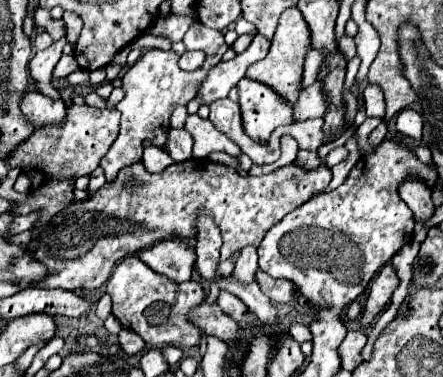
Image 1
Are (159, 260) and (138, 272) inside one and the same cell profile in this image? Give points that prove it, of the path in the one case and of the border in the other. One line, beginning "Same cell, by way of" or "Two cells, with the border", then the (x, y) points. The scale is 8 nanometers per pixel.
Two cells, with the border (137, 254), (150, 269), (176, 283), (183, 283), (193, 278)

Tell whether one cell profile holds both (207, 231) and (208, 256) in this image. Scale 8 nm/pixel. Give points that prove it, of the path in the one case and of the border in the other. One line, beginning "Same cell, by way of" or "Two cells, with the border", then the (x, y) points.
Same cell, by way of (204, 243)

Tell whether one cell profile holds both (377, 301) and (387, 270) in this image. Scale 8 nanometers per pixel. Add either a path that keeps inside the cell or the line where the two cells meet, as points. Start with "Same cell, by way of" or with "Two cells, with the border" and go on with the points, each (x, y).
Same cell, by way of (378, 286)

